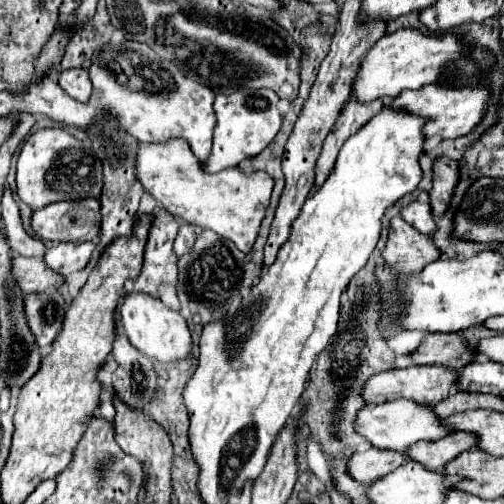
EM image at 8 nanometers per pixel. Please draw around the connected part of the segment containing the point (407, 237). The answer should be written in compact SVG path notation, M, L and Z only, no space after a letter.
M399 215L391 219L389 241L383 249L385 263L399 273L419 273L431 261L441 257L439 249L433 245L429 235L419 233Z

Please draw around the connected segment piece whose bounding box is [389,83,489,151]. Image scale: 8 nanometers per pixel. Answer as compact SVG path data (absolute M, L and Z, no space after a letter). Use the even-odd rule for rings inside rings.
M423 85L417 91L401 91L395 99L389 101L391 109L403 109L407 113L419 115L427 119L427 125L423 129L425 137L424 149L434 149L441 141L457 139L467 135L485 115L485 105L489 99L487 87L443 87L443 85Z

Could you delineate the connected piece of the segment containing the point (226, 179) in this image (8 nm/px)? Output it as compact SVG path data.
M169 139L157 145L139 143L135 177L165 211L181 217L189 225L213 229L217 235L233 241L243 253L249 253L257 239L273 189L273 179L263 171L245 175L241 169L233 167L215 175L205 173L187 141L181 139Z

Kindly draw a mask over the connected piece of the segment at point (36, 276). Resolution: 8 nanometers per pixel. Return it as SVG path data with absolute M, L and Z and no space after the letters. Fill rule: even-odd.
M13 257L13 279L23 293L41 293L45 289L57 289L63 277L49 271L43 261L31 257Z

